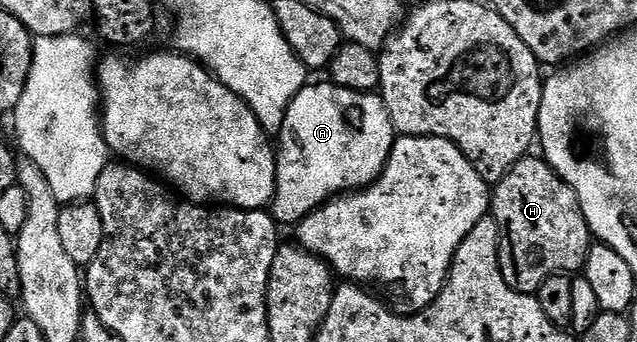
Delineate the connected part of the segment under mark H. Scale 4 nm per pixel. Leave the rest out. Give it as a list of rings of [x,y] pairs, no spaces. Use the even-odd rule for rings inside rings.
[[[533,157],[521,158],[505,173],[503,180],[492,187],[491,217],[496,220],[499,228],[495,261],[501,266],[503,280],[507,280],[515,292],[536,295],[543,280],[552,274],[564,272],[573,276],[584,267],[585,258],[589,255],[591,235],[583,216],[583,208],[573,189],[549,167],[544,157]]]

